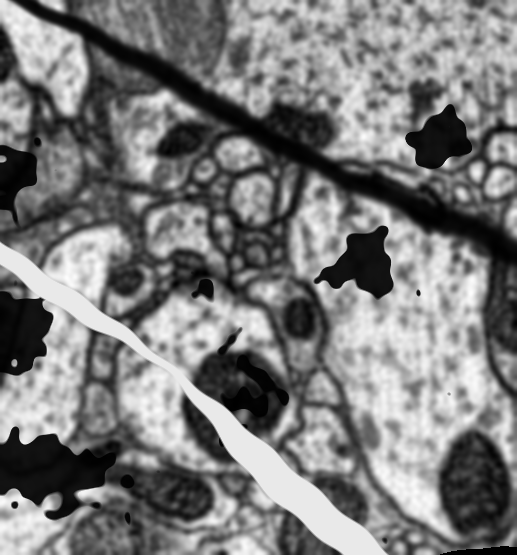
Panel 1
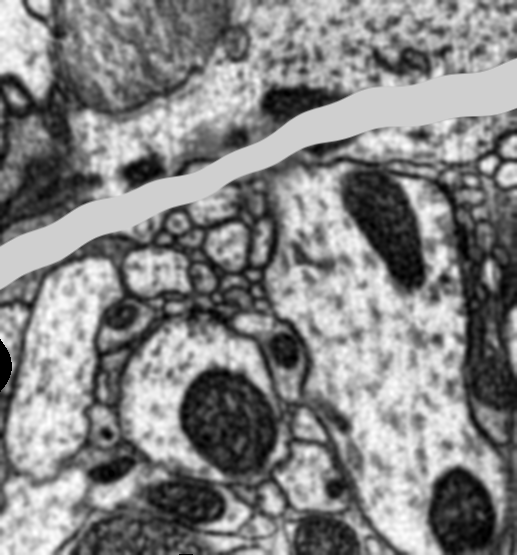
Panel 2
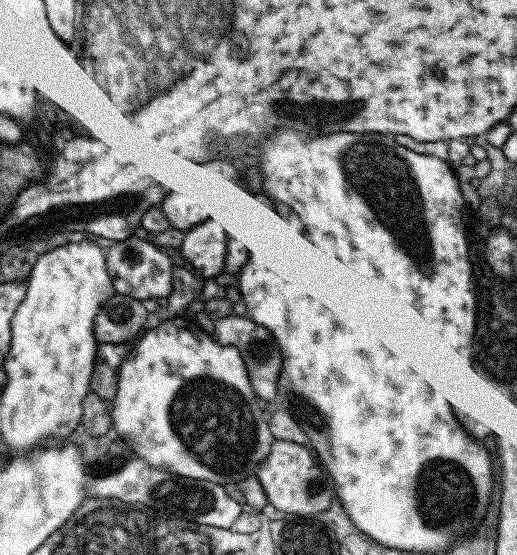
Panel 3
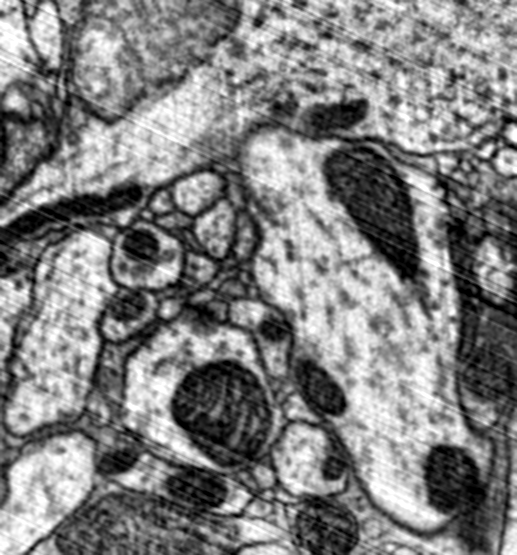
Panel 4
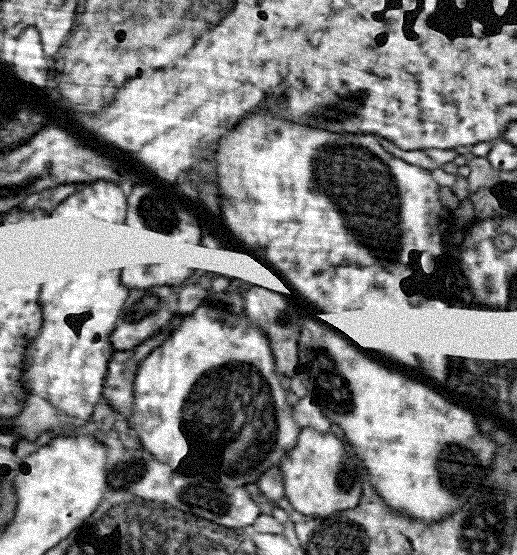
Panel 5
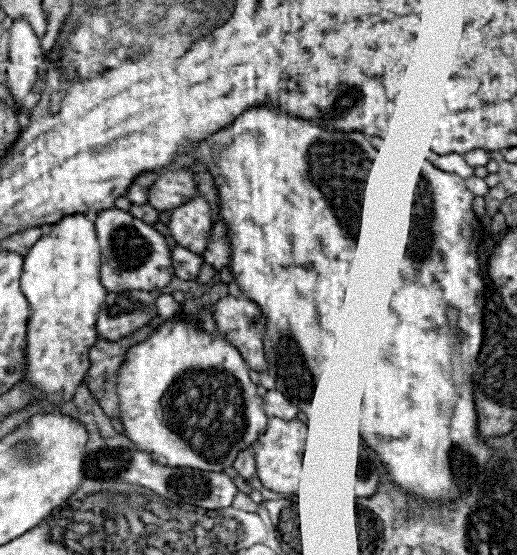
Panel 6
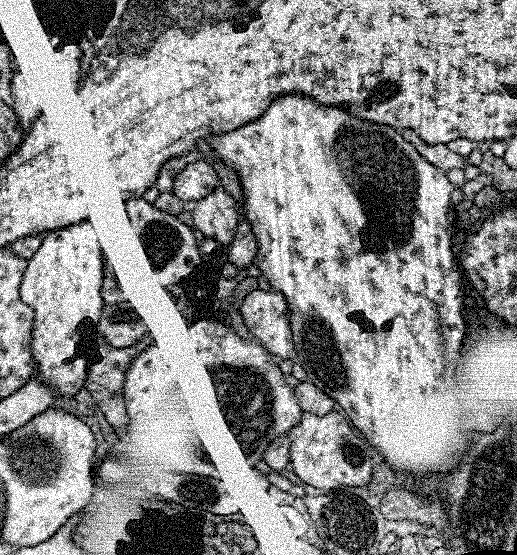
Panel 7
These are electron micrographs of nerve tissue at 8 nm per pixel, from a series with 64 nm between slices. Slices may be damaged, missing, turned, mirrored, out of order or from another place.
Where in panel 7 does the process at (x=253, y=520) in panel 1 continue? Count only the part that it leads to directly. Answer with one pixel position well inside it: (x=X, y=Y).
(x=279, y=498)

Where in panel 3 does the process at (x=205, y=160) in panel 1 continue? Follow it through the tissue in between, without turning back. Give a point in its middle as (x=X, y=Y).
(x=154, y=220)

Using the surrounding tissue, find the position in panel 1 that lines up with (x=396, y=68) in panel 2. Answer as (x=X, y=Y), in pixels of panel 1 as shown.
(x=401, y=98)

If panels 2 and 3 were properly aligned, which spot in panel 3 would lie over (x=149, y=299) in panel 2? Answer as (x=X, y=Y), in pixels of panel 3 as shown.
(x=138, y=299)

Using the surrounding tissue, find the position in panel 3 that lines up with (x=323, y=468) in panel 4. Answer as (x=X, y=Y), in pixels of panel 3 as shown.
(x=307, y=486)

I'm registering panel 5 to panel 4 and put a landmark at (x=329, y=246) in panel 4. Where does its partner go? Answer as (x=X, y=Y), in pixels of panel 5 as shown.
(x=315, y=250)

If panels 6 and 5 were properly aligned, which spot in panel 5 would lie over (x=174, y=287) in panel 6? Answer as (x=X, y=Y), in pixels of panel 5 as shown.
(x=203, y=276)

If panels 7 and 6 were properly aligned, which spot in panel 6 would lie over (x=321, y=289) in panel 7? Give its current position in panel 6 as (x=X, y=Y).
(x=290, y=295)

